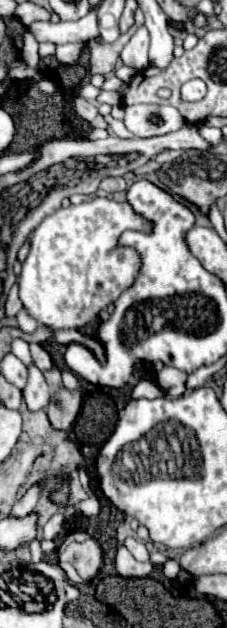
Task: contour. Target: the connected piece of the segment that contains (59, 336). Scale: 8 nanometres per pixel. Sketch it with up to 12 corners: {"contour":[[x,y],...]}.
{"contour":[[78,330],[54,331],[57,343],[67,346],[72,341],[94,343],[92,337],[82,335]]}

